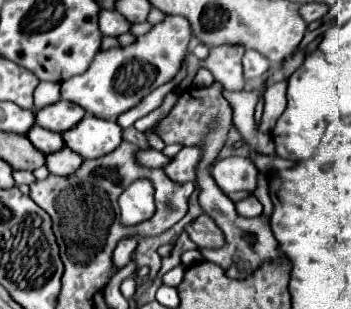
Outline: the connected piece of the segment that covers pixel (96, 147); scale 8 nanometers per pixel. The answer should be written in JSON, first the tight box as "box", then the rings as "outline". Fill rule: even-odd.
{"box":[64,116,122,158],"outline":[[[86,116],[70,132],[64,132],[64,142],[70,150],[84,158],[100,158],[114,152],[122,142],[122,128],[114,120]]]}

